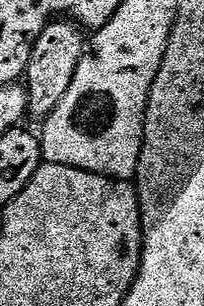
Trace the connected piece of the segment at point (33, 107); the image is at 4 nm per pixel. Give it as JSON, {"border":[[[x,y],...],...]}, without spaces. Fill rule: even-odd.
{"border":[[[58,18],[36,38],[32,46],[32,54],[28,58],[28,66],[24,77],[24,87],[28,94],[28,112],[38,122],[46,119],[56,110],[60,98],[68,94],[68,86],[72,86],[72,77],[76,75],[76,66],[80,66],[80,58],[88,47],[87,37],[79,25],[66,18]]]}

